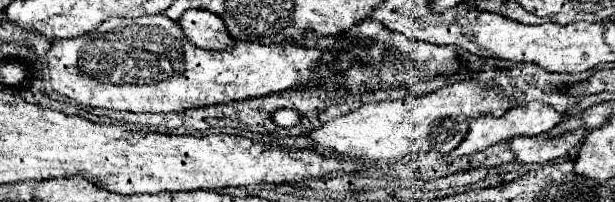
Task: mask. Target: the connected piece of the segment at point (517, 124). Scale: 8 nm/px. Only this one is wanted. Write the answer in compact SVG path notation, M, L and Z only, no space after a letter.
M529 102L529 104L521 104L521 106L515 106L515 108L509 108L509 112L505 112L503 116L499 118L493 118L493 116L483 116L483 120L473 120L469 124L469 132L467 136L463 138L463 142L447 156L449 160L455 160L455 158L461 158L465 154L475 154L475 152L483 152L487 150L489 146L495 146L503 140L511 140L511 138L517 138L517 136L541 136L545 132L549 132L553 126L557 126L565 116L561 116L559 112L555 112L551 106L543 104L543 102Z

